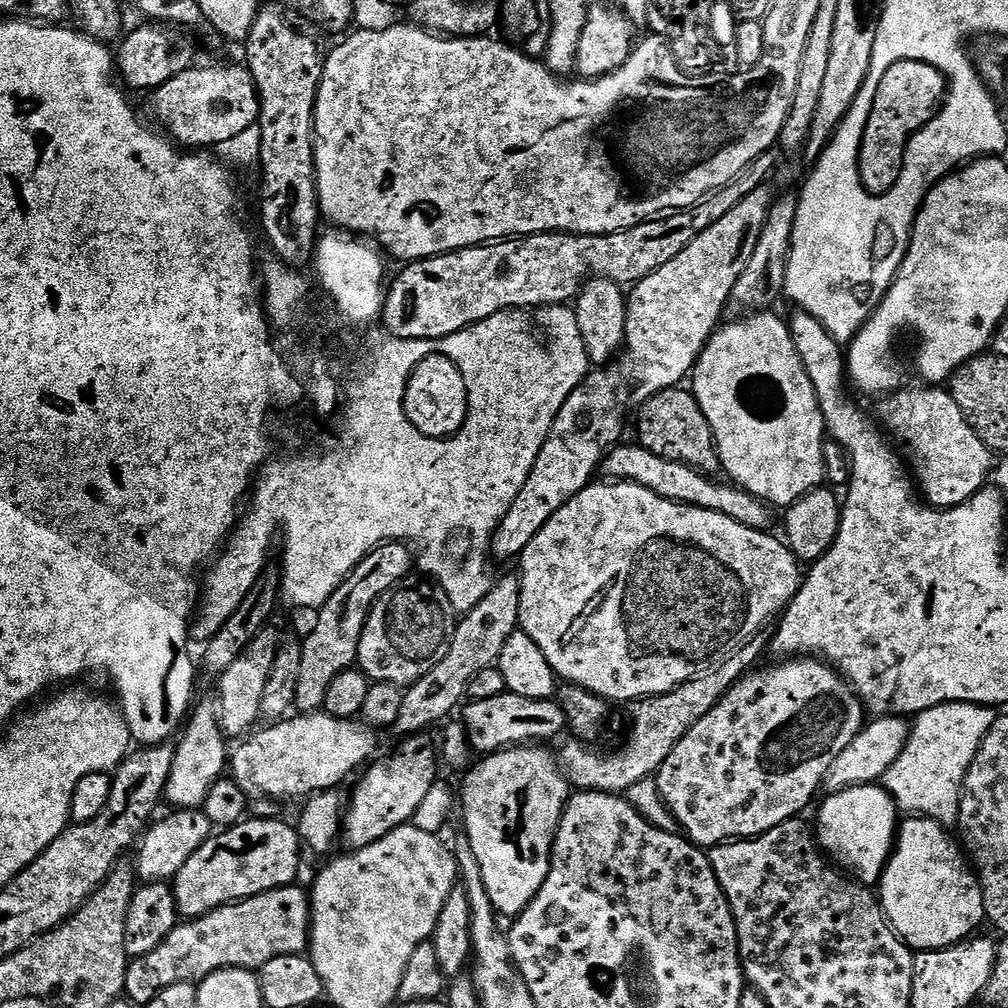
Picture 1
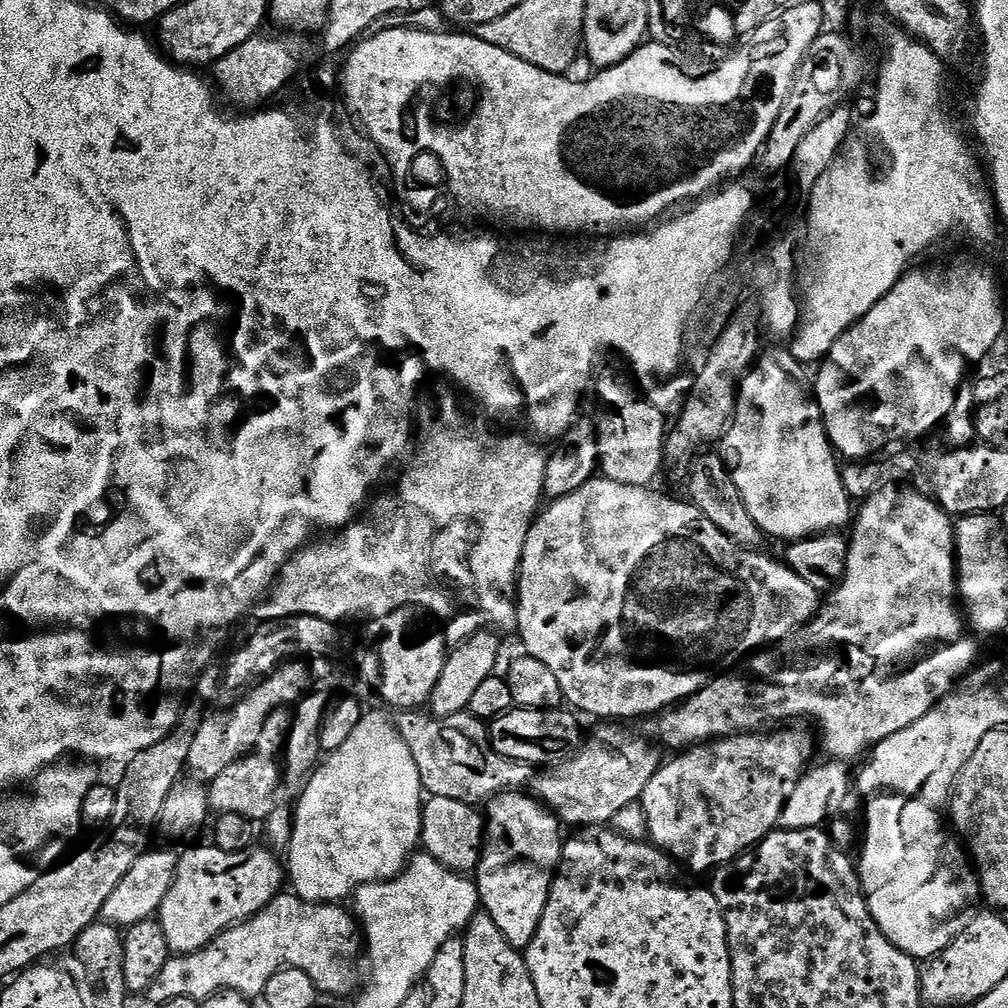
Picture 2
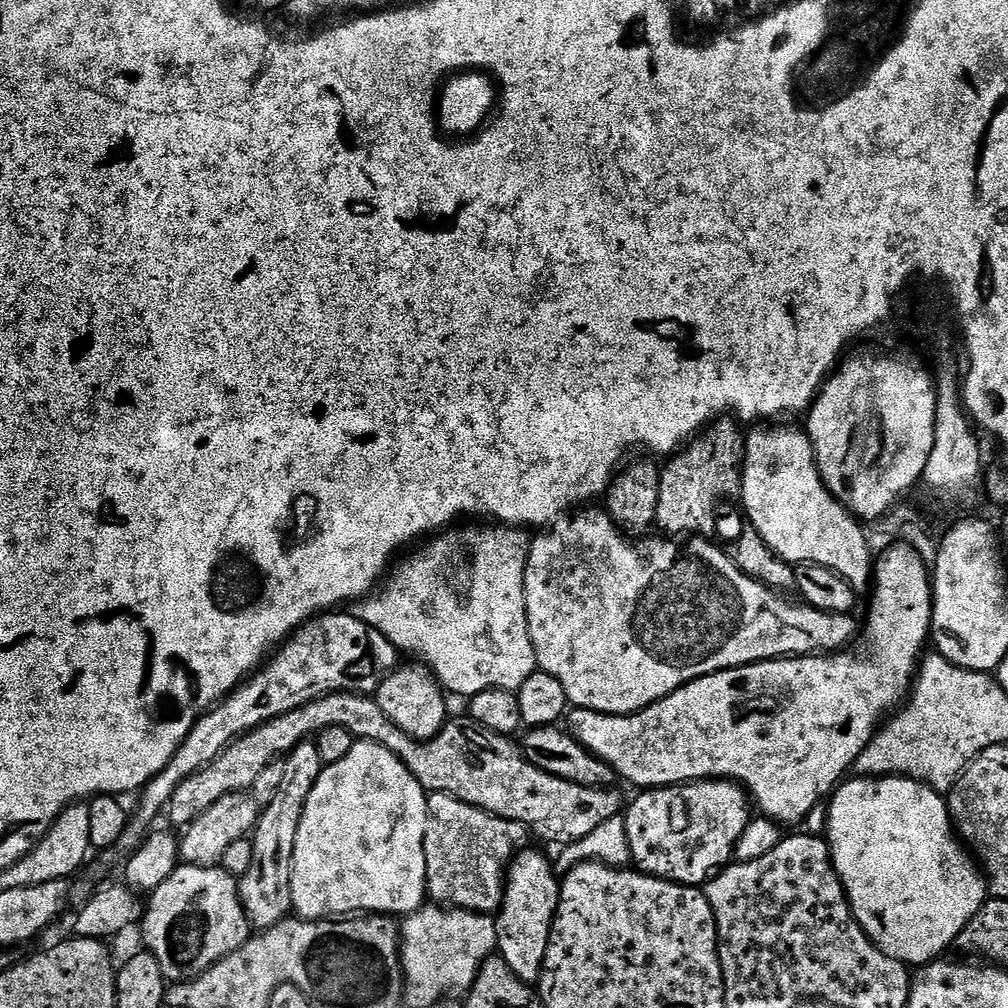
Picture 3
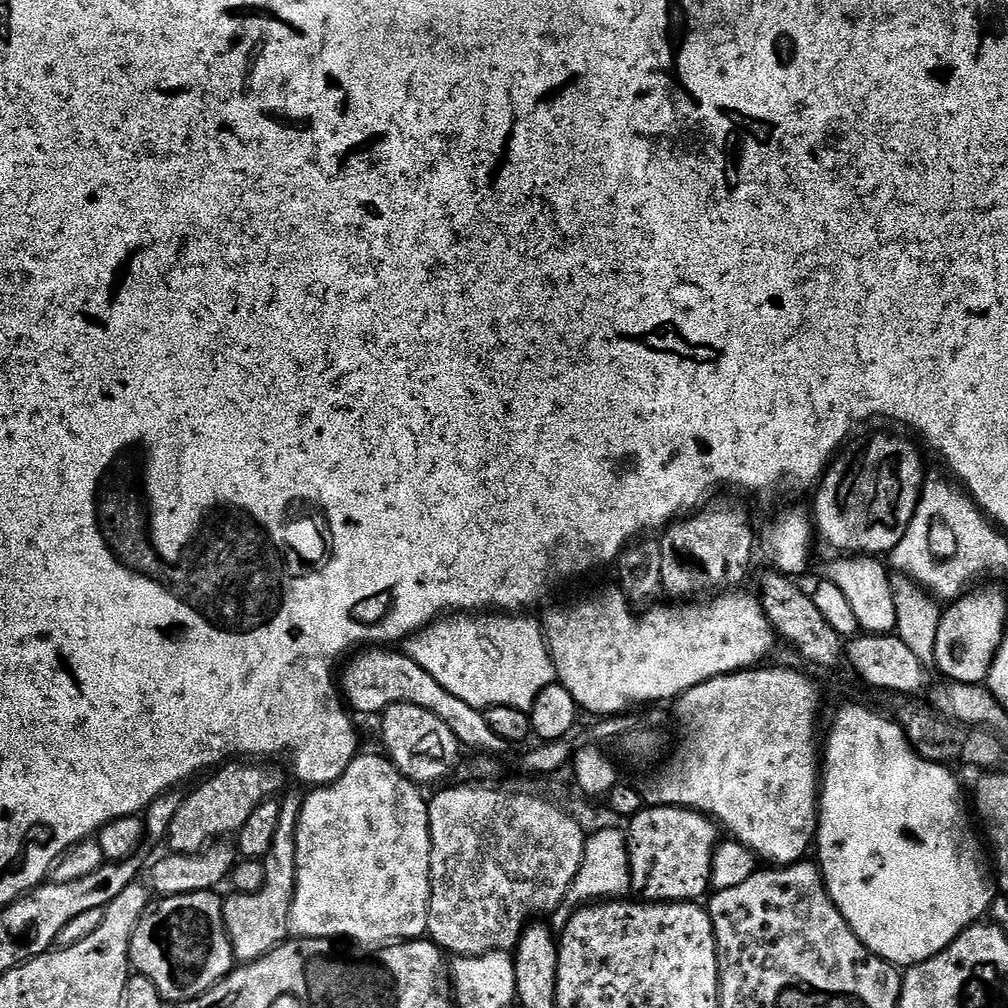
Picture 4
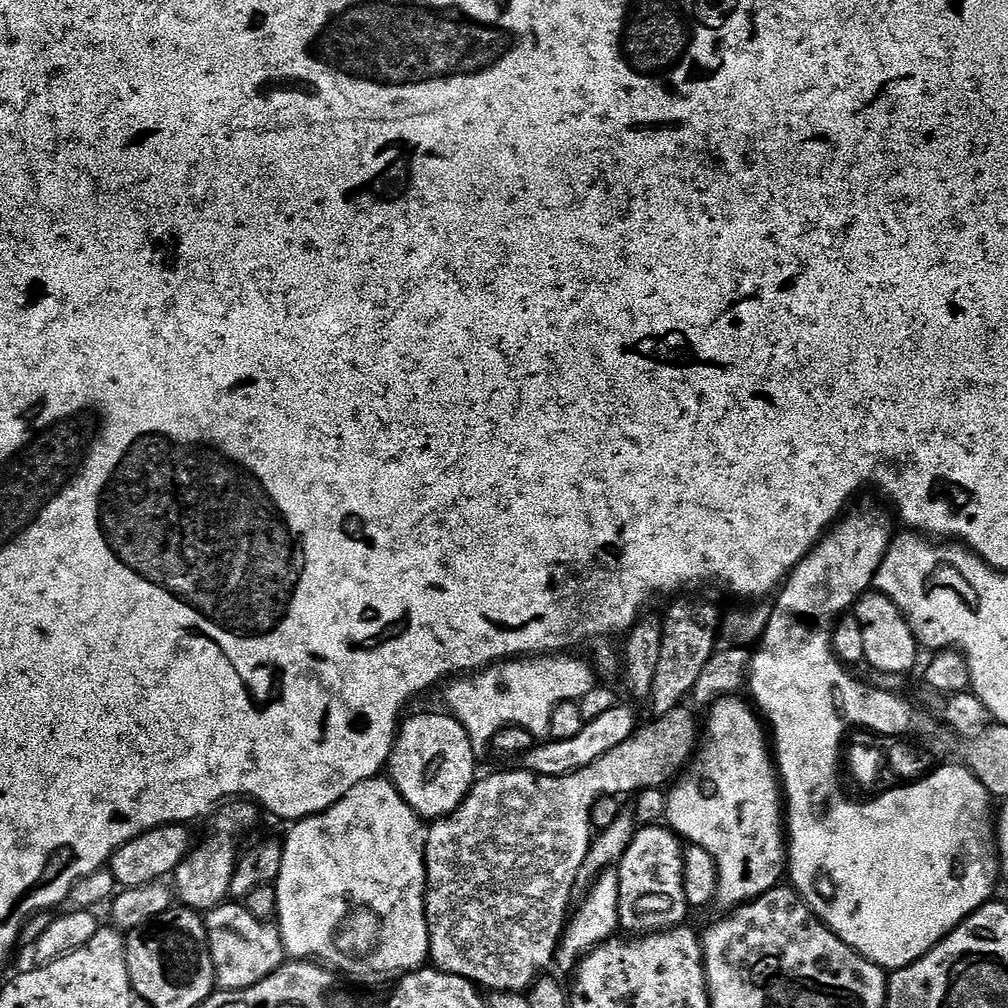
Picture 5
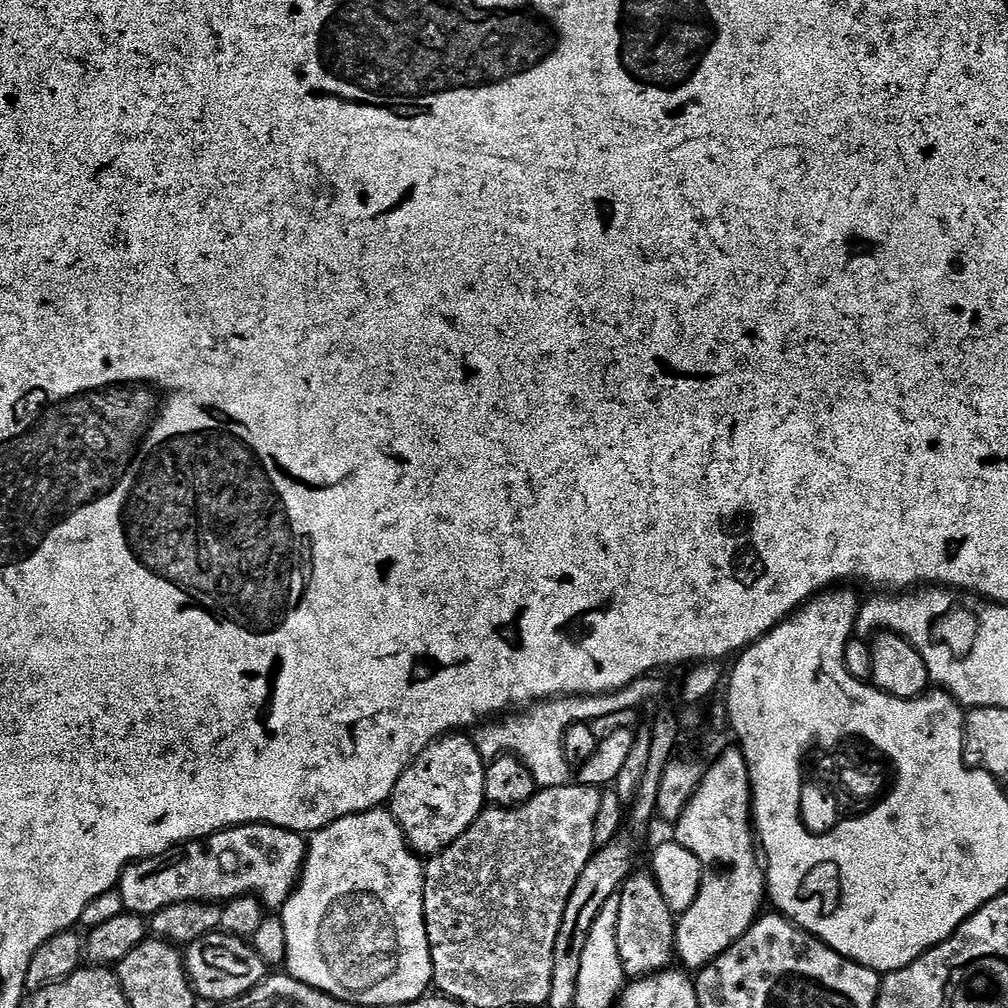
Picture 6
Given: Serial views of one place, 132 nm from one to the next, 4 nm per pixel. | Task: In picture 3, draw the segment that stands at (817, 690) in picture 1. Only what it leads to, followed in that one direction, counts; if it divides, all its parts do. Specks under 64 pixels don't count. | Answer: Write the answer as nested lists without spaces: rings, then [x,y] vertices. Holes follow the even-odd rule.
[[[695,780],[693,784],[678,784],[674,788],[652,788],[639,793],[640,796],[632,805],[627,805],[623,813],[626,826],[626,835],[629,838],[629,848],[632,851],[631,863],[646,876],[655,876],[657,880],[669,880],[675,884],[687,884],[689,886],[703,886],[709,880],[713,880],[719,872],[724,871],[733,863],[736,855],[736,843],[742,838],[750,819],[750,797],[741,785],[730,780]]]

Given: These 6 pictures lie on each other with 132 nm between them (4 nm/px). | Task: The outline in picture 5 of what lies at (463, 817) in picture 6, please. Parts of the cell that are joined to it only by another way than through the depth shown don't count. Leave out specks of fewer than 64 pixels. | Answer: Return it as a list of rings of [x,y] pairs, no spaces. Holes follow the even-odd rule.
[[[441,712],[409,715],[401,723],[386,769],[392,785],[399,790],[405,802],[428,822],[449,816],[467,798],[478,779],[477,749],[464,727],[451,714]]]

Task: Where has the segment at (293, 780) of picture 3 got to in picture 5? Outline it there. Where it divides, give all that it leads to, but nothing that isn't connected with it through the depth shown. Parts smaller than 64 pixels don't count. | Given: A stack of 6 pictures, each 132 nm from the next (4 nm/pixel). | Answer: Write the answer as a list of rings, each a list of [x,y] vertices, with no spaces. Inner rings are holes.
[[[225,902],[207,913],[208,949],[214,962],[216,983],[221,989],[233,992],[262,982],[274,970],[286,963],[284,943],[275,923],[259,920],[240,902]]]

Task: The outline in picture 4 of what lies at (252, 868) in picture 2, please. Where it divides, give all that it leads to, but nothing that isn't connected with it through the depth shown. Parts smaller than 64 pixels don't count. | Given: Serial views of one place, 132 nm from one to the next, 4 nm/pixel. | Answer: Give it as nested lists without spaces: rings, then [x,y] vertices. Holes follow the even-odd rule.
[[[215,891],[210,892],[195,892],[194,894],[182,894],[181,896],[165,896],[159,901],[160,905],[153,907],[151,910],[144,913],[144,917],[138,922],[138,926],[132,935],[130,942],[130,950],[128,958],[131,967],[135,969],[139,975],[150,978],[150,982],[154,982],[154,986],[158,986],[158,994],[169,1005],[180,1004],[198,998],[204,992],[209,992],[217,982],[224,979],[234,967],[234,957],[232,947],[230,946],[230,938],[226,934],[226,926],[224,925],[224,900],[221,897],[216,897]]]

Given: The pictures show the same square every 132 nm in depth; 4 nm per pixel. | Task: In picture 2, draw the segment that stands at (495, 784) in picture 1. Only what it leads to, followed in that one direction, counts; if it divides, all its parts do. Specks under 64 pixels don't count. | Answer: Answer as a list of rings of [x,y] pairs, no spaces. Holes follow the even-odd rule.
[[[520,790],[502,792],[487,801],[486,823],[484,825],[484,852],[480,856],[480,864],[474,873],[474,883],[480,892],[483,911],[494,918],[498,930],[510,946],[521,950],[528,948],[538,930],[538,922],[542,922],[542,914],[546,910],[548,895],[552,889],[552,880],[560,866],[562,851],[562,825],[556,815],[544,807],[535,796]]]

